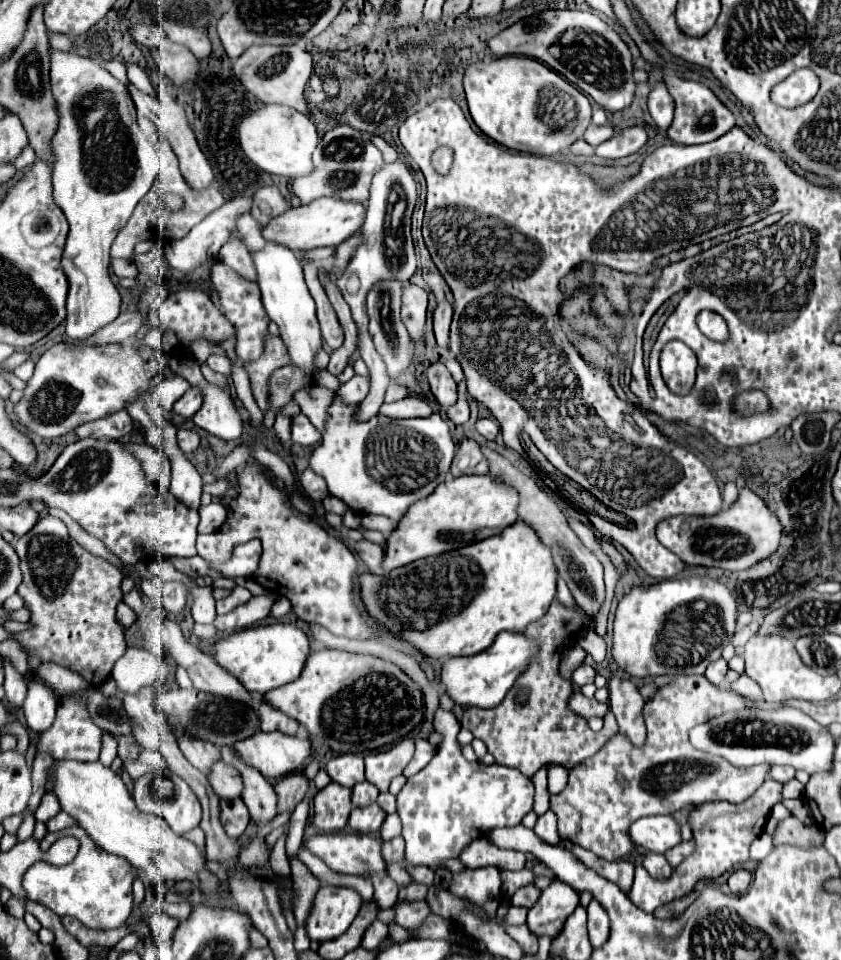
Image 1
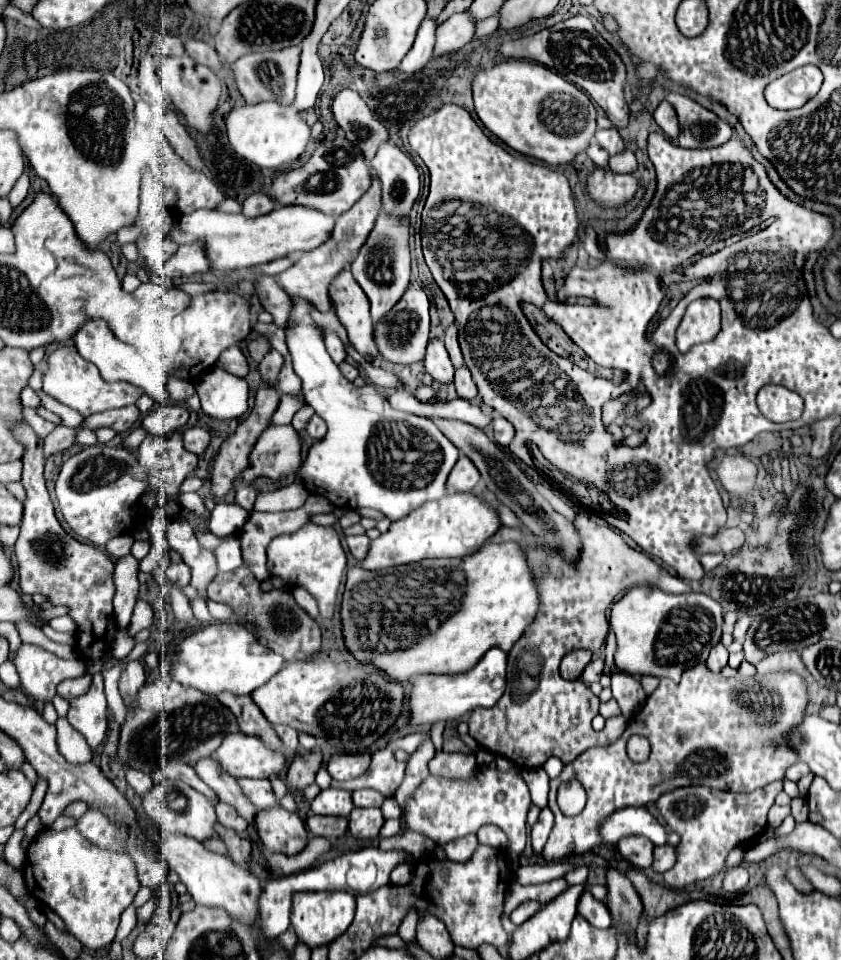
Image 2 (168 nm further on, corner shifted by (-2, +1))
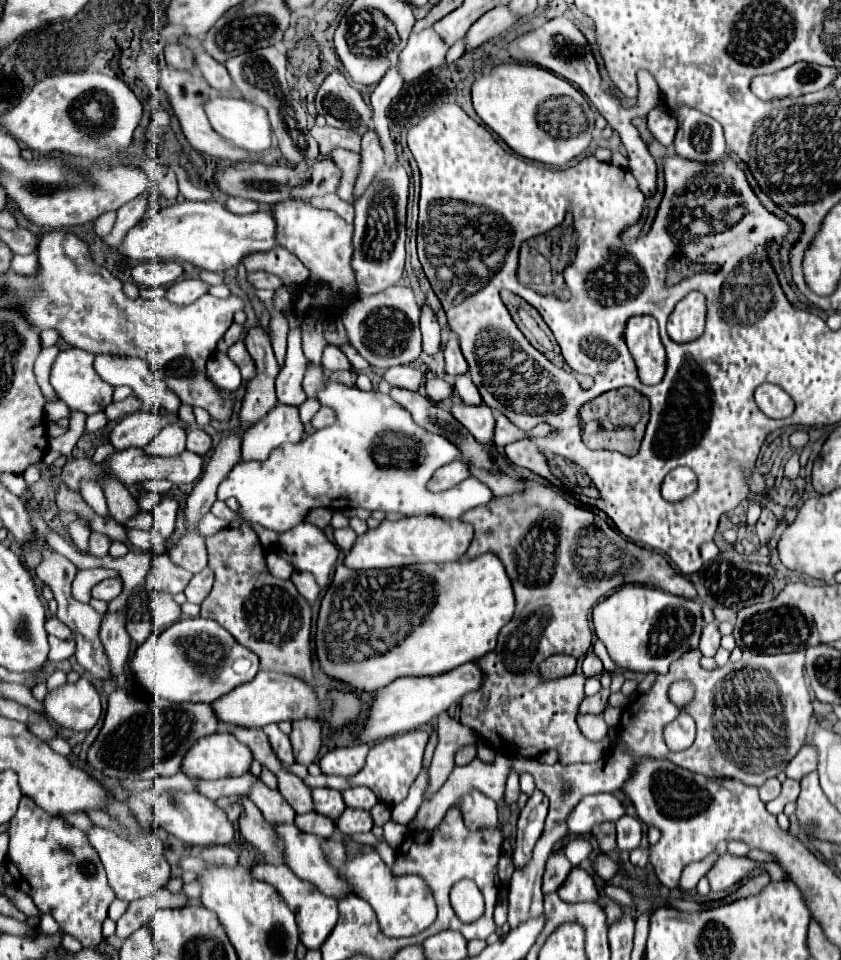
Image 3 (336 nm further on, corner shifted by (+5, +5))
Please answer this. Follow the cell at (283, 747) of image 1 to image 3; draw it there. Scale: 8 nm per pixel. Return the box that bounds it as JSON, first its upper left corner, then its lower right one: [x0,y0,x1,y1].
[182,731,254,779]

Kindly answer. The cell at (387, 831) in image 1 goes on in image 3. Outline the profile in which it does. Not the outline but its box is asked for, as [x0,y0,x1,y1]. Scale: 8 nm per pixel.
[382,820,408,849]

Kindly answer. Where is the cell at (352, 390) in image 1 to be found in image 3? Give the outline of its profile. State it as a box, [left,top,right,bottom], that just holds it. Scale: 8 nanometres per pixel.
[382,365,422,391]

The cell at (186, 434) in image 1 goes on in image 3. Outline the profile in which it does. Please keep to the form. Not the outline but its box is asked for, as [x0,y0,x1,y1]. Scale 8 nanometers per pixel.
[186,427,212,455]

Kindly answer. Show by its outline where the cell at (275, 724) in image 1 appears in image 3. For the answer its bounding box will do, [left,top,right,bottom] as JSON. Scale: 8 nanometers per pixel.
[264,723,294,765]

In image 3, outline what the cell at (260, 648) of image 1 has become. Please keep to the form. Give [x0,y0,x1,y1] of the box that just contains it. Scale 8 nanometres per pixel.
[130,617,260,703]

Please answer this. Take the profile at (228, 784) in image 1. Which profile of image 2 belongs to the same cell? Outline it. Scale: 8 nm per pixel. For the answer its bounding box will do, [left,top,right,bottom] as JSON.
[239,779,277,809]

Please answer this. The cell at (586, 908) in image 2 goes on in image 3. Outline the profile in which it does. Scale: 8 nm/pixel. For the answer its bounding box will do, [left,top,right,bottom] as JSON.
[558,867,600,903]

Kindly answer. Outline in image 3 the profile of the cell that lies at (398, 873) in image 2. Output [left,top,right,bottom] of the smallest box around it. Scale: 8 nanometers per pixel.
[376,841,396,869]

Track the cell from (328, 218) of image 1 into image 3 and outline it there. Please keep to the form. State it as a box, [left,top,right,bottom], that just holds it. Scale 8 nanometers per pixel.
[116,201,278,271]

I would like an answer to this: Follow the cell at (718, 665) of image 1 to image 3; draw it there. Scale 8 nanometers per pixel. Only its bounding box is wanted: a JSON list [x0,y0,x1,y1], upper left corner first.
[700,623,720,657]

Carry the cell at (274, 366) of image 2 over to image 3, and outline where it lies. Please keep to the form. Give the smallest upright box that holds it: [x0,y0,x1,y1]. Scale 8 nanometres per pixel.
[242,247,310,287]

